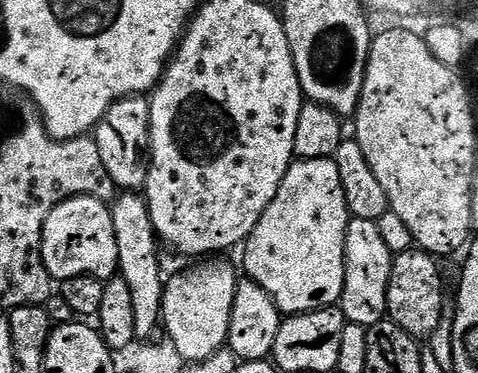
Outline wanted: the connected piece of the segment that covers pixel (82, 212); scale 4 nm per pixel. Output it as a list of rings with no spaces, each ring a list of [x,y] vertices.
[[[85,196],[58,204],[58,208],[46,216],[40,255],[48,269],[48,277],[57,283],[74,276],[94,276],[105,280],[117,277],[120,268],[118,240],[115,239],[109,203]]]

